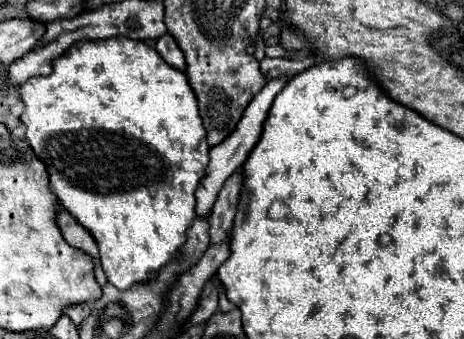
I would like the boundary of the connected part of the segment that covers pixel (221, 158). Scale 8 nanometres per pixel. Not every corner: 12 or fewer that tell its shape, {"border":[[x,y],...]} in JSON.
{"border":[[270,79],[236,129],[210,149],[196,189],[196,217],[210,215],[222,185],[248,159],[274,97],[288,81]]}

